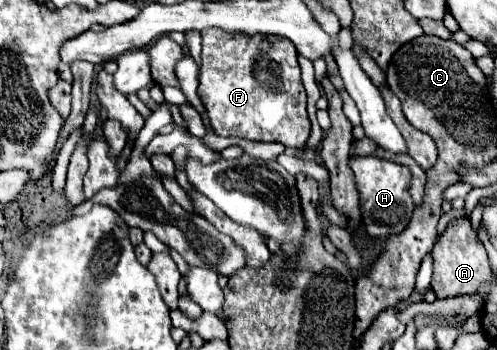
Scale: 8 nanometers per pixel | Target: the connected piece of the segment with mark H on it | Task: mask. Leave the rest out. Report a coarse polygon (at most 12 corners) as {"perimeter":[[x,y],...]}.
{"perimeter":[[352,157],[372,239],[402,233],[414,201],[410,169]]}

